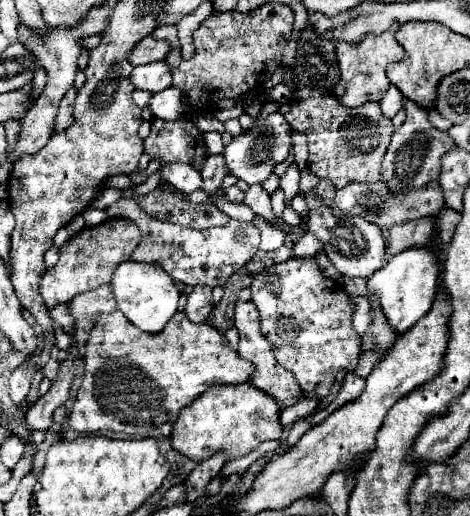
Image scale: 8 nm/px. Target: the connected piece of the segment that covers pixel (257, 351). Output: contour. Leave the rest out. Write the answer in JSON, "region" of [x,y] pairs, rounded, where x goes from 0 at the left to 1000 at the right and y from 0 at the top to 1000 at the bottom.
{"region":[[[517,558],[513,570],[504,574],[500,585],[500,636],[509,640],[509,690],[538,702],[543,705],[543,725],[534,733],[534,744],[555,752],[560,760],[568,760],[572,767],[581,767],[598,787],[619,787],[636,767],[640,767],[640,752],[628,740],[628,729],[619,729],[619,721],[611,721],[581,690],[577,671],[568,667],[564,651],[555,647],[551,636],[551,605],[543,605],[543,589],[534,581],[534,558]]]}

